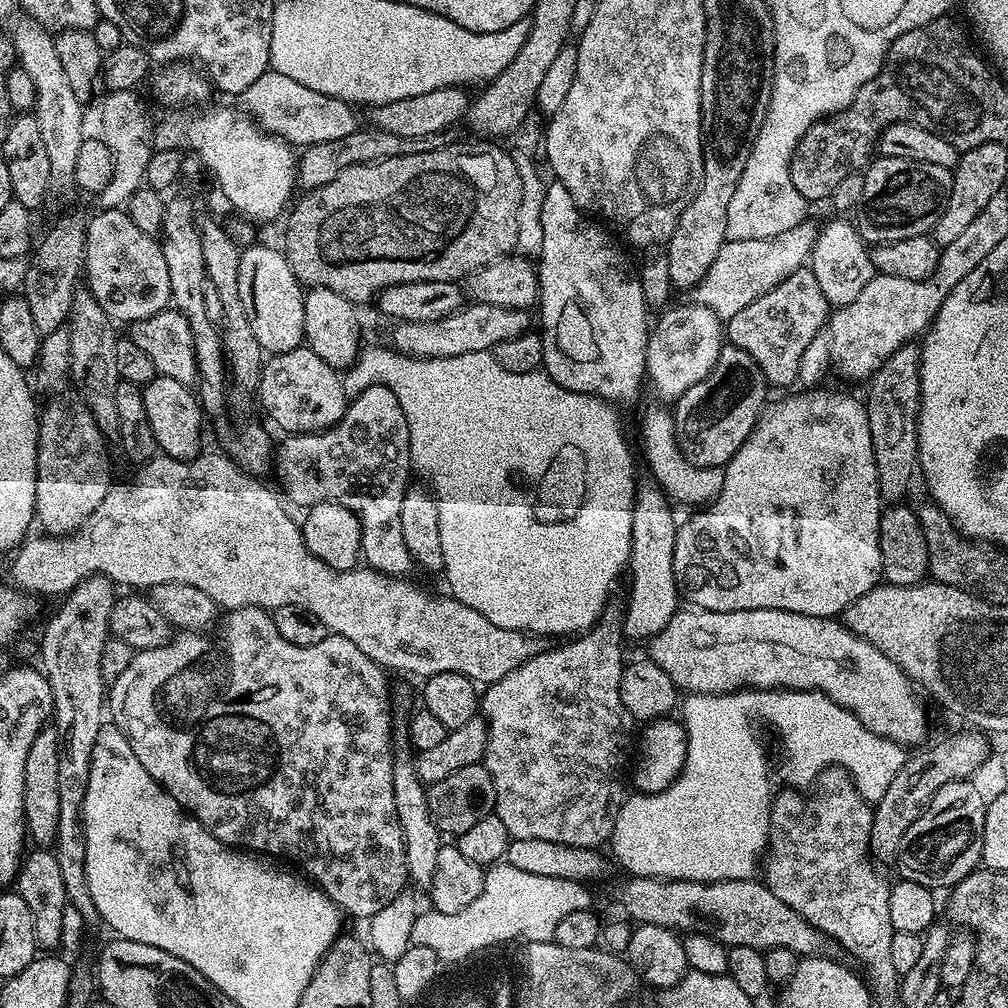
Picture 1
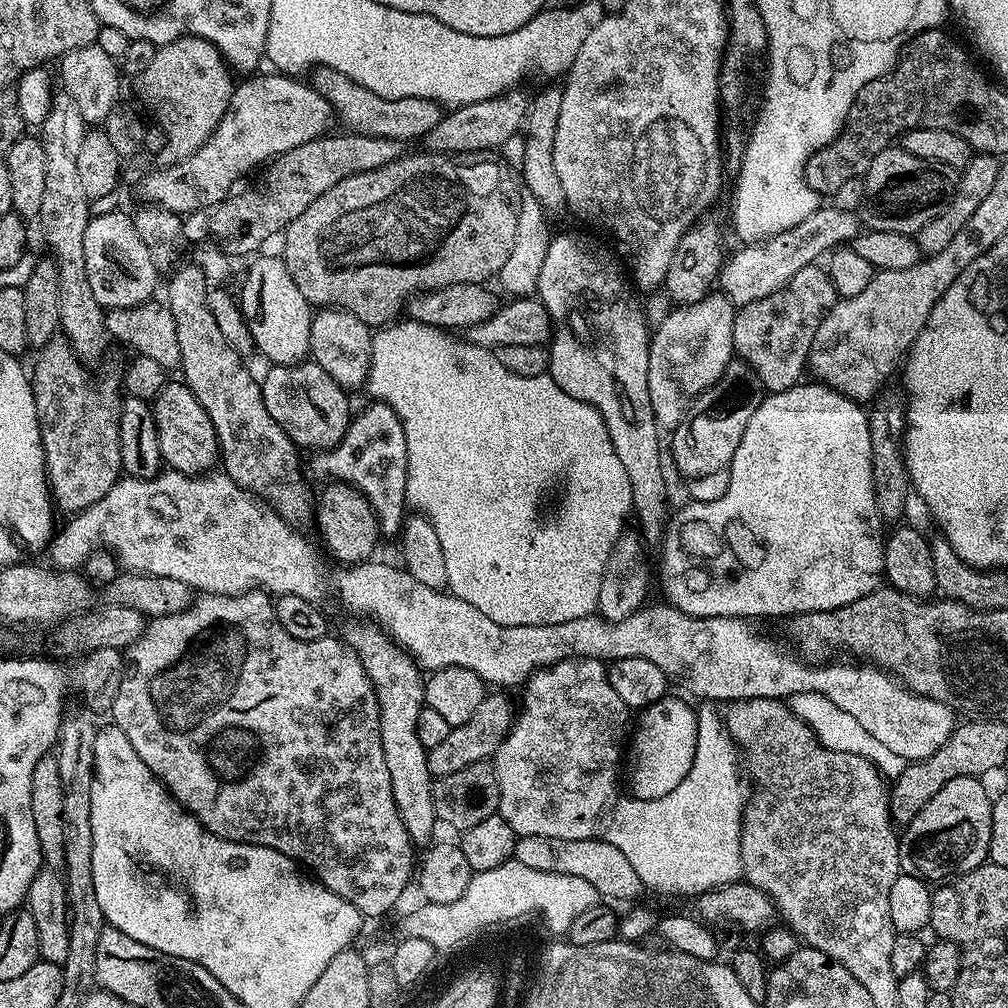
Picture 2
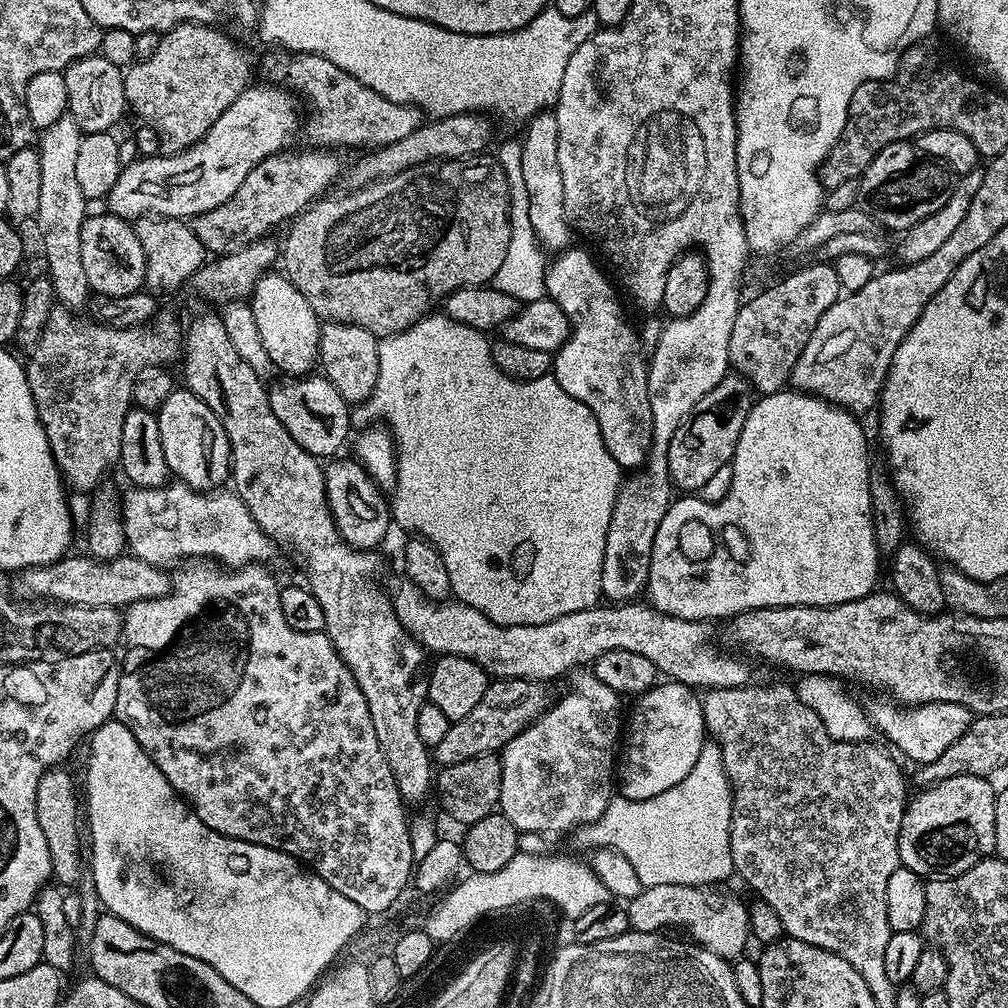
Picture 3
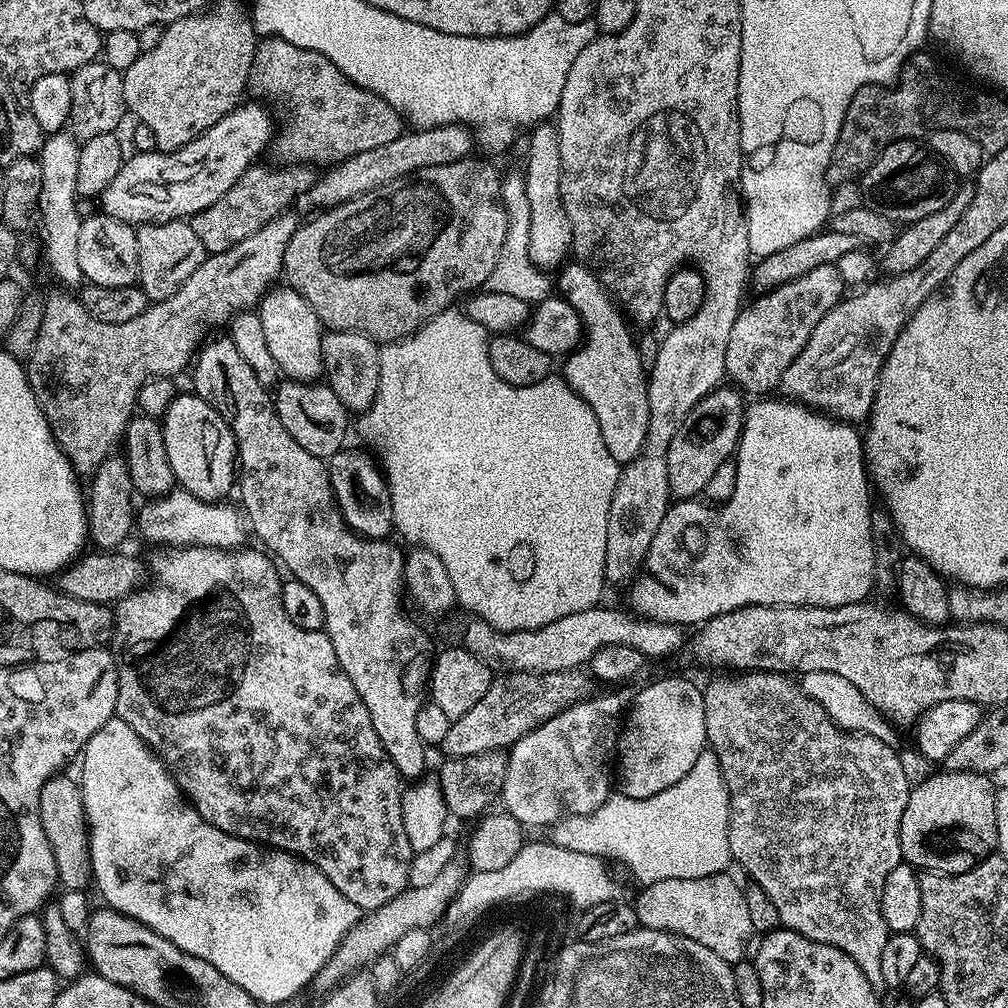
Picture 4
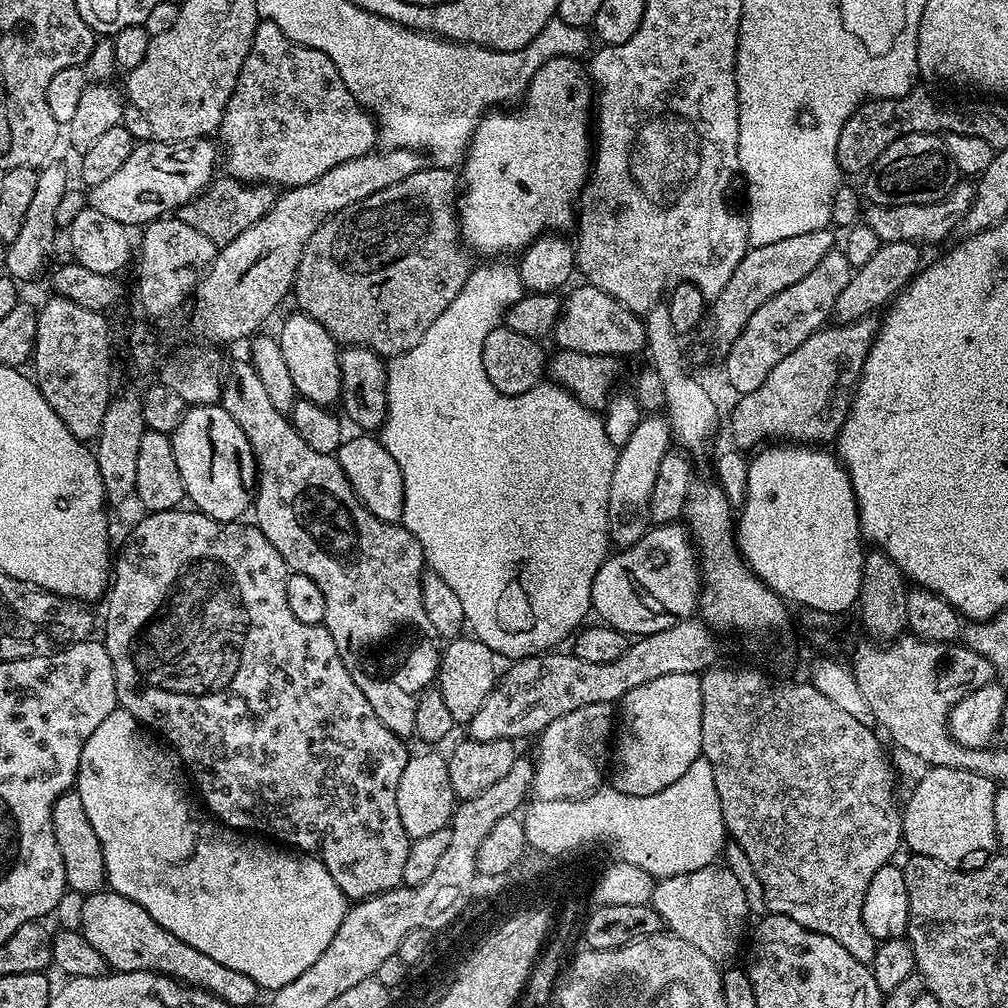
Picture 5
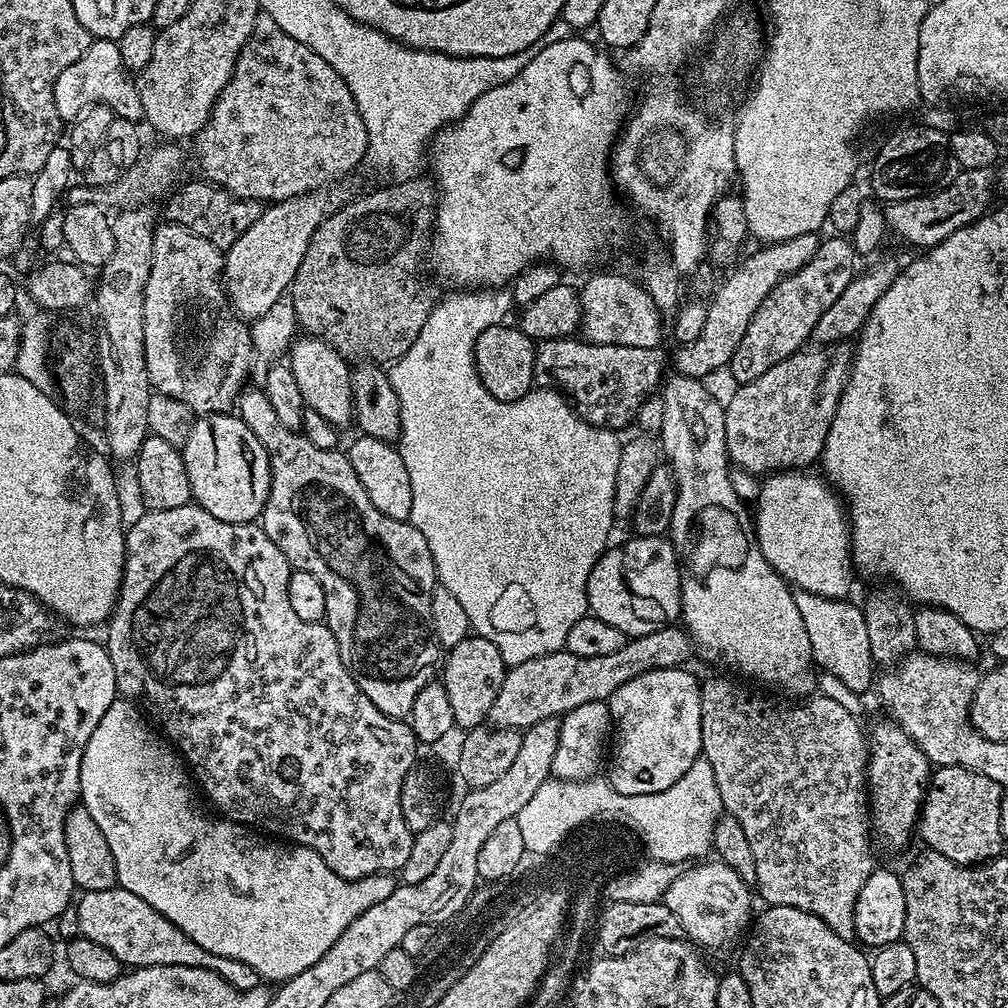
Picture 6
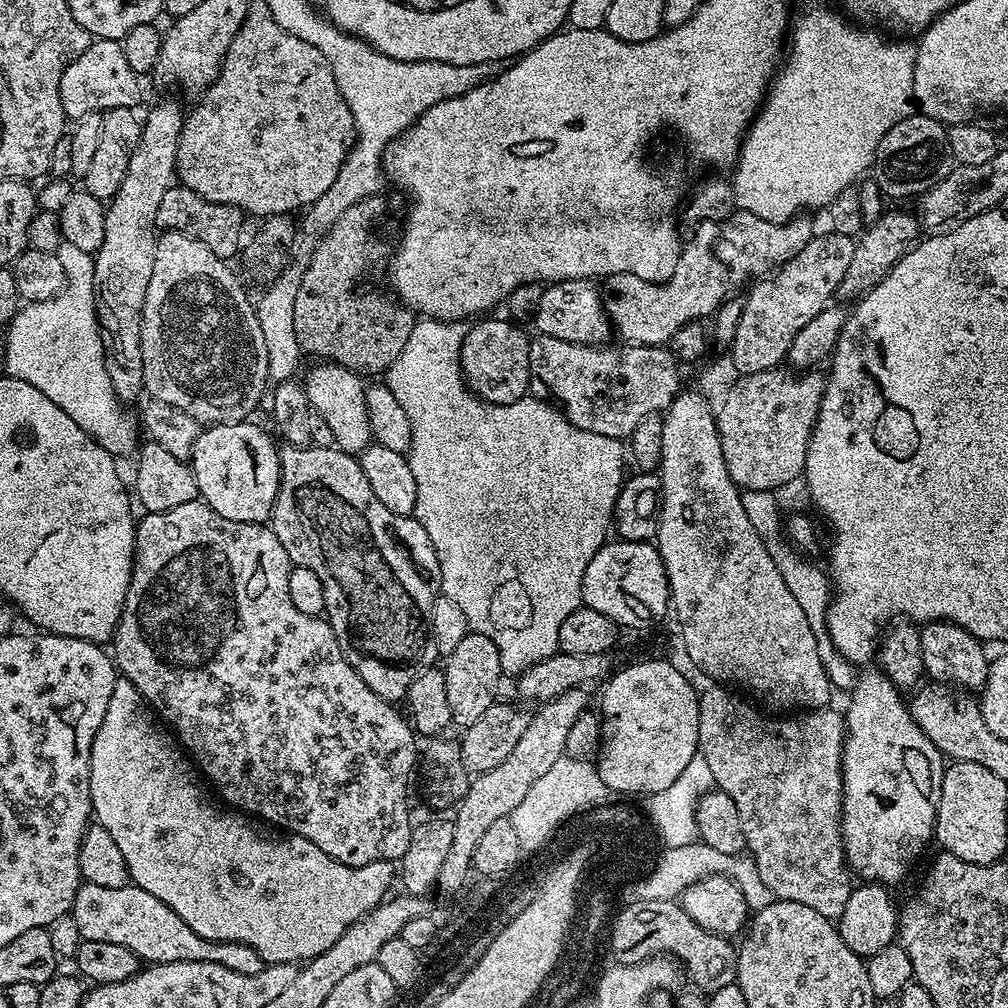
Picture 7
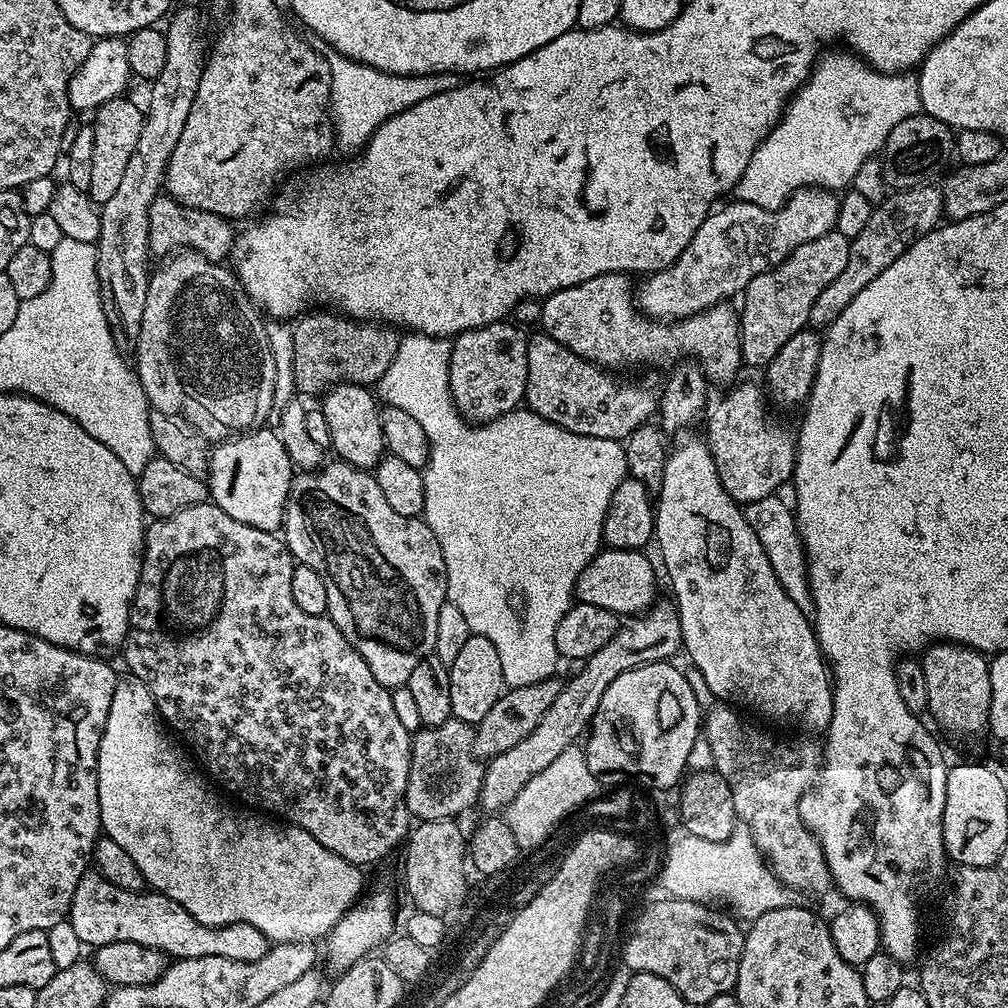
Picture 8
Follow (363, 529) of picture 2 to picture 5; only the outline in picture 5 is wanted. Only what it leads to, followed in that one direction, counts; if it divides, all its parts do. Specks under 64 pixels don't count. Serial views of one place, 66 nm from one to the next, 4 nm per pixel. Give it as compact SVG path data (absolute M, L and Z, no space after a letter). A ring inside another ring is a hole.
M349 435L335 452L336 461L342 466L350 486L356 491L356 497L374 514L374 518L398 524L404 518L404 483L402 470L398 470L398 462L390 455L390 450L375 435Z

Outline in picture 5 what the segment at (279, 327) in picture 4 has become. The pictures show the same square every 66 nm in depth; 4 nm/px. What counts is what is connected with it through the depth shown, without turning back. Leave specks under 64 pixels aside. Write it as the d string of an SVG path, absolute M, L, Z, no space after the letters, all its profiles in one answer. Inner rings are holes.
M293 312L293 316L285 318L284 325L281 326L280 332L278 331L282 358L290 370L290 379L294 381L296 391L303 399L325 406L335 405L342 390L338 342L305 312Z

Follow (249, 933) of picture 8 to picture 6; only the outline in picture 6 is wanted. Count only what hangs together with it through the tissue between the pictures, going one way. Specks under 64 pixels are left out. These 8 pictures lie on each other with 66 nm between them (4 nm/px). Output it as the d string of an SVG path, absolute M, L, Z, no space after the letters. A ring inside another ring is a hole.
M115 886L108 890L85 892L74 905L78 912L79 935L90 942L98 942L98 946L106 946L106 950L110 950L110 954L114 954L114 958L118 958L121 965L129 969L194 966L226 978L226 982L230 982L238 990L250 990L261 983L262 977L246 962L202 950L202 946L194 942L194 938L182 934L182 930L178 930L178 926L174 926L170 918L158 914L158 910L150 906L150 902L142 902L142 898L138 898L138 894L130 894L130 890Z

